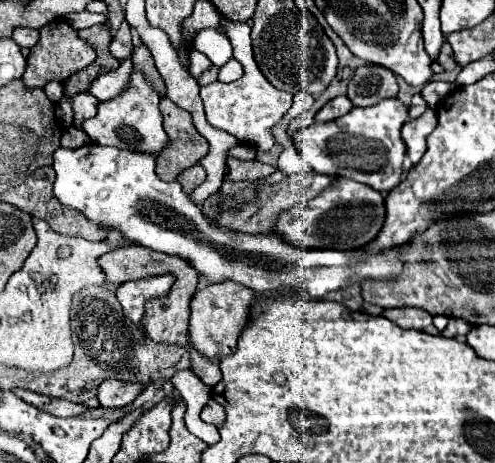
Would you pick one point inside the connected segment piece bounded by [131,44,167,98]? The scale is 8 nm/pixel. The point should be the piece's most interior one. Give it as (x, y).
(142, 61)

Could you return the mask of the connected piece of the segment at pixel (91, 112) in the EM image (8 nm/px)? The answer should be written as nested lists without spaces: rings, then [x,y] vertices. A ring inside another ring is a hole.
[[[73,94],[69,96],[71,100],[71,106],[73,106],[73,118],[75,118],[75,126],[79,128],[83,120],[87,118],[93,118],[97,114],[97,106],[99,106],[99,100],[93,96],[93,94]]]

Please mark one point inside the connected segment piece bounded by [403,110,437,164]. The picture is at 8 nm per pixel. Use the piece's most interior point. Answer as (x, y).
(415, 131)

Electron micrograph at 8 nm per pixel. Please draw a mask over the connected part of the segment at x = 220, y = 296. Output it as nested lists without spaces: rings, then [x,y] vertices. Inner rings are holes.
[[[209,284],[199,288],[191,300],[191,320],[189,320],[189,342],[197,352],[201,352],[211,362],[219,362],[225,356],[235,354],[237,338],[241,328],[247,324],[249,306],[255,292],[239,284]]]

